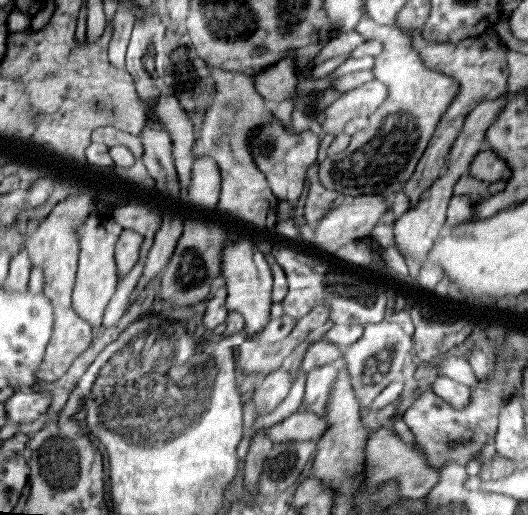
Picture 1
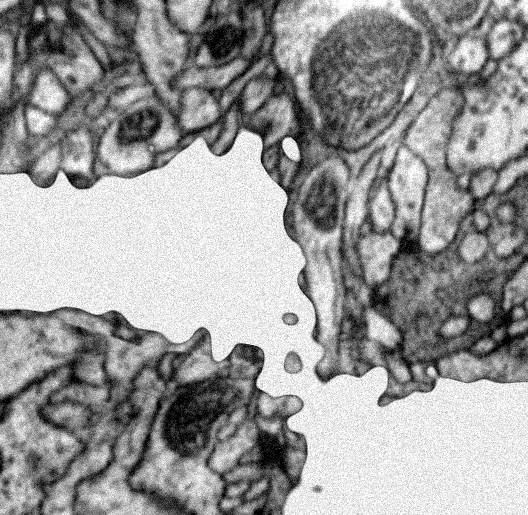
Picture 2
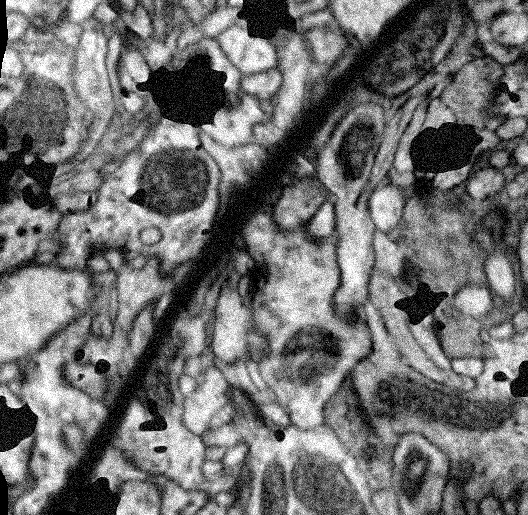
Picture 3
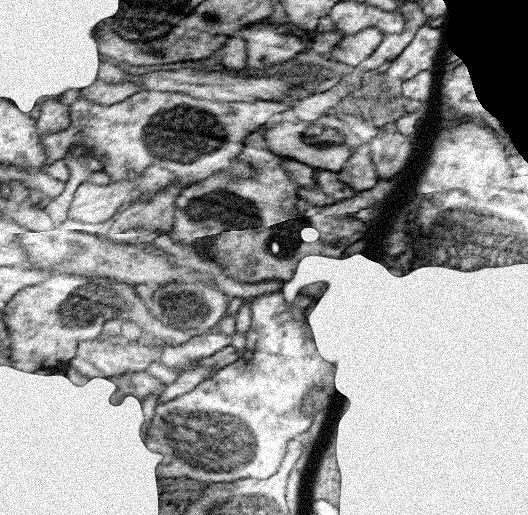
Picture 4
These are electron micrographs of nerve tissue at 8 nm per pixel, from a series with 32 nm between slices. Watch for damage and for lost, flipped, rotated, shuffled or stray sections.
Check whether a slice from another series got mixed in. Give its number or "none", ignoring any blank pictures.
none

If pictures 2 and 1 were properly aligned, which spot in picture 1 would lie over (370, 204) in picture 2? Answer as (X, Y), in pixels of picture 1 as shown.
(137, 264)

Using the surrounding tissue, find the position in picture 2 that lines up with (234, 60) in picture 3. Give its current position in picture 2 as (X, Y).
(183, 119)

